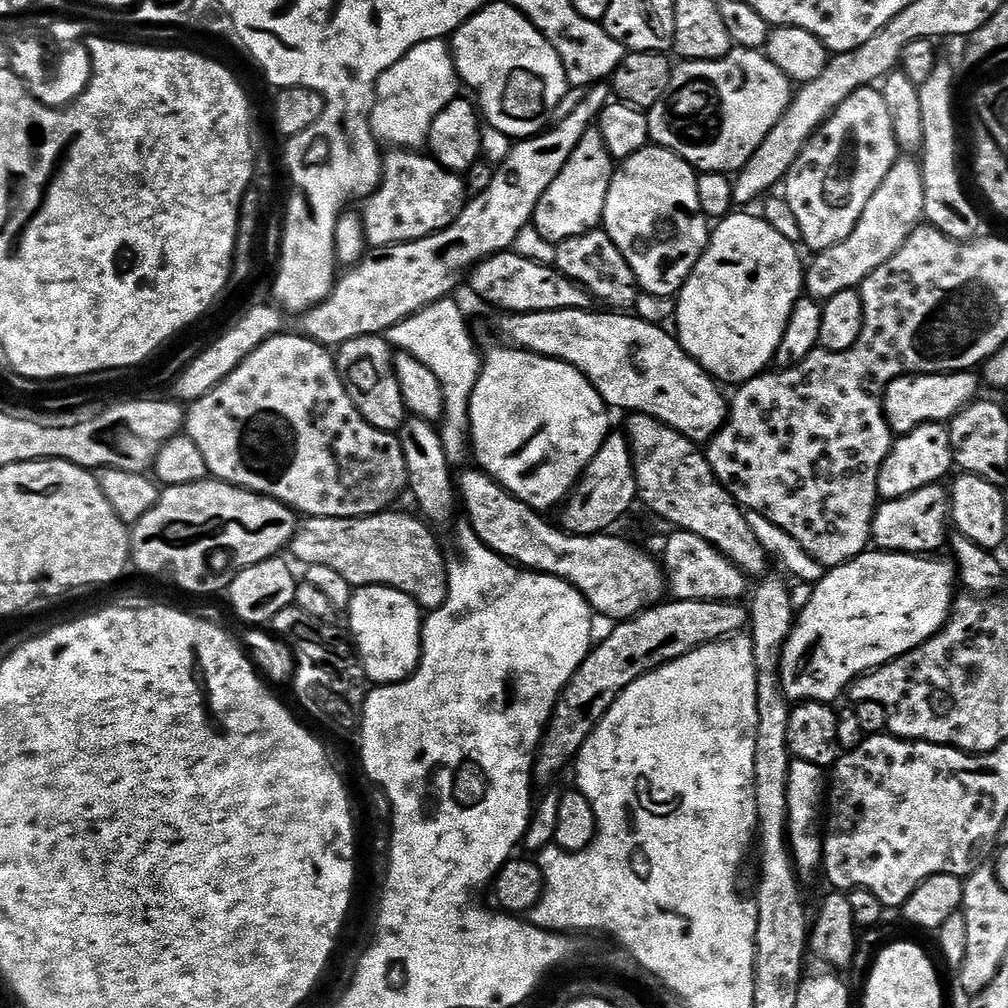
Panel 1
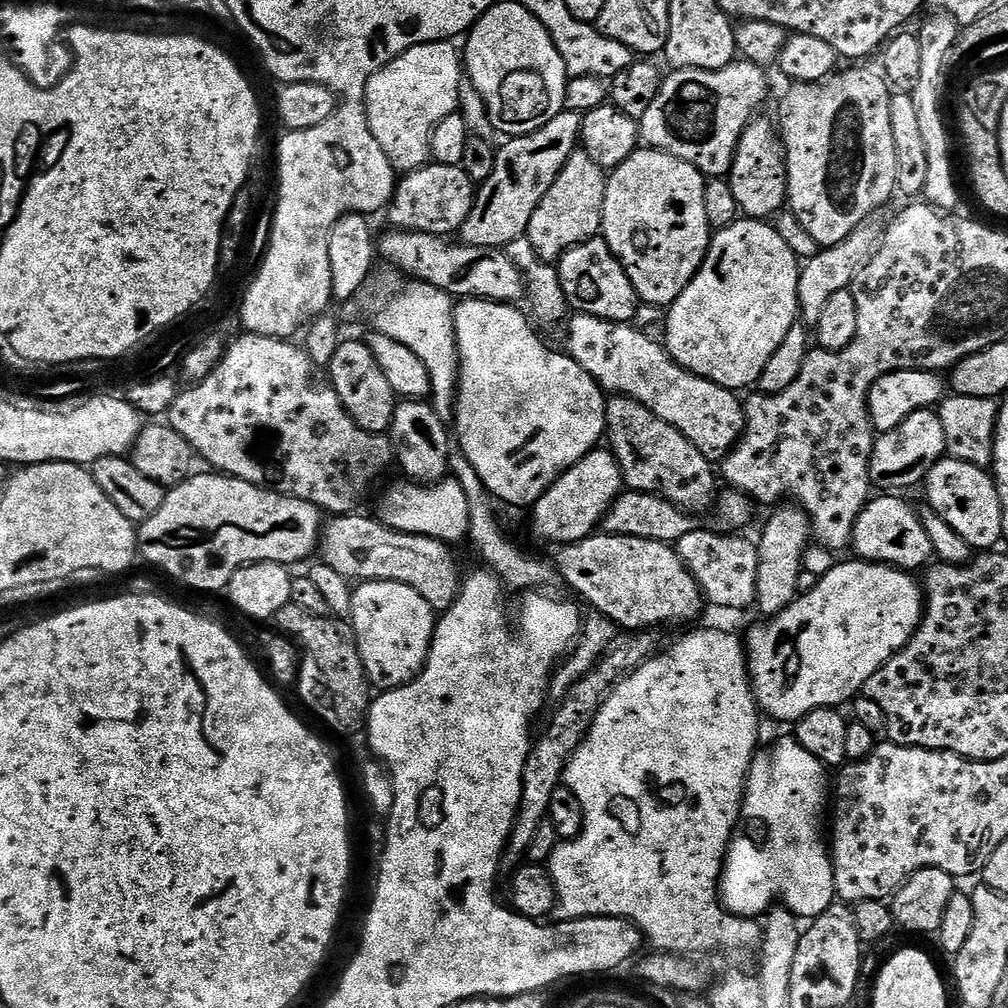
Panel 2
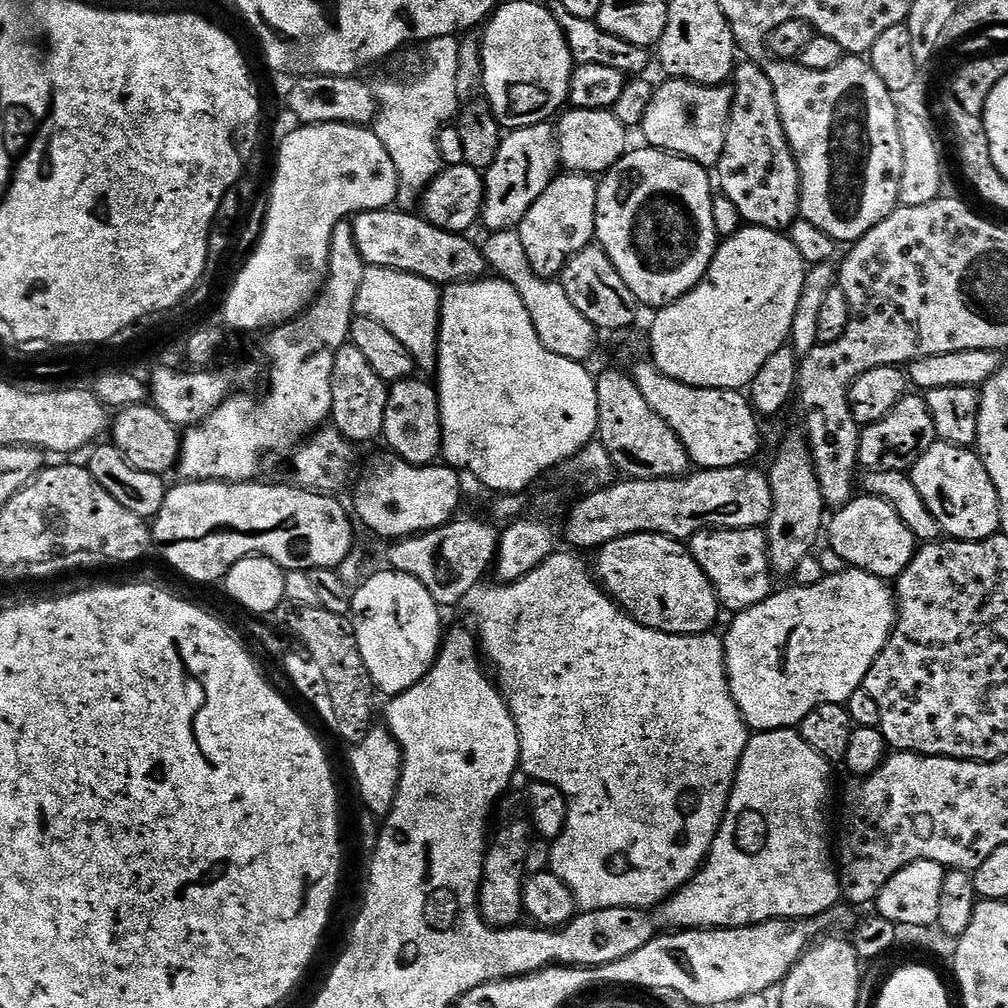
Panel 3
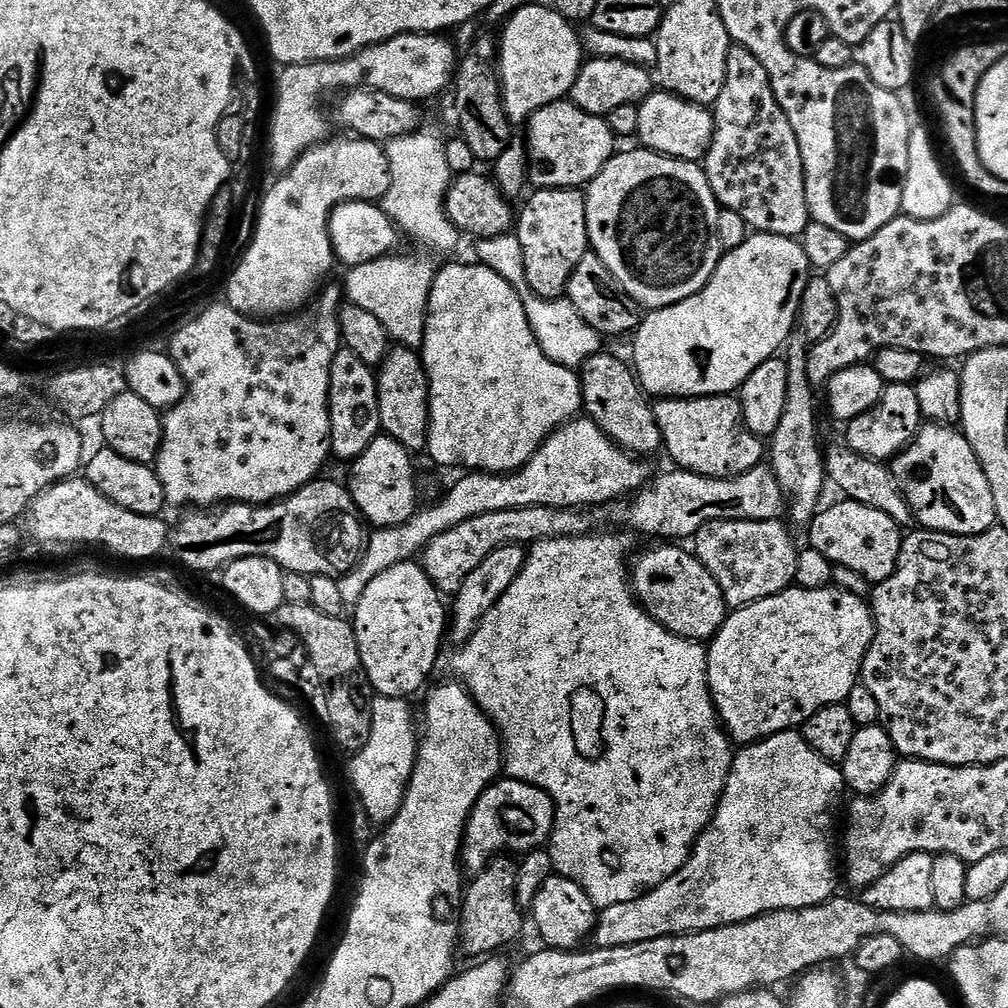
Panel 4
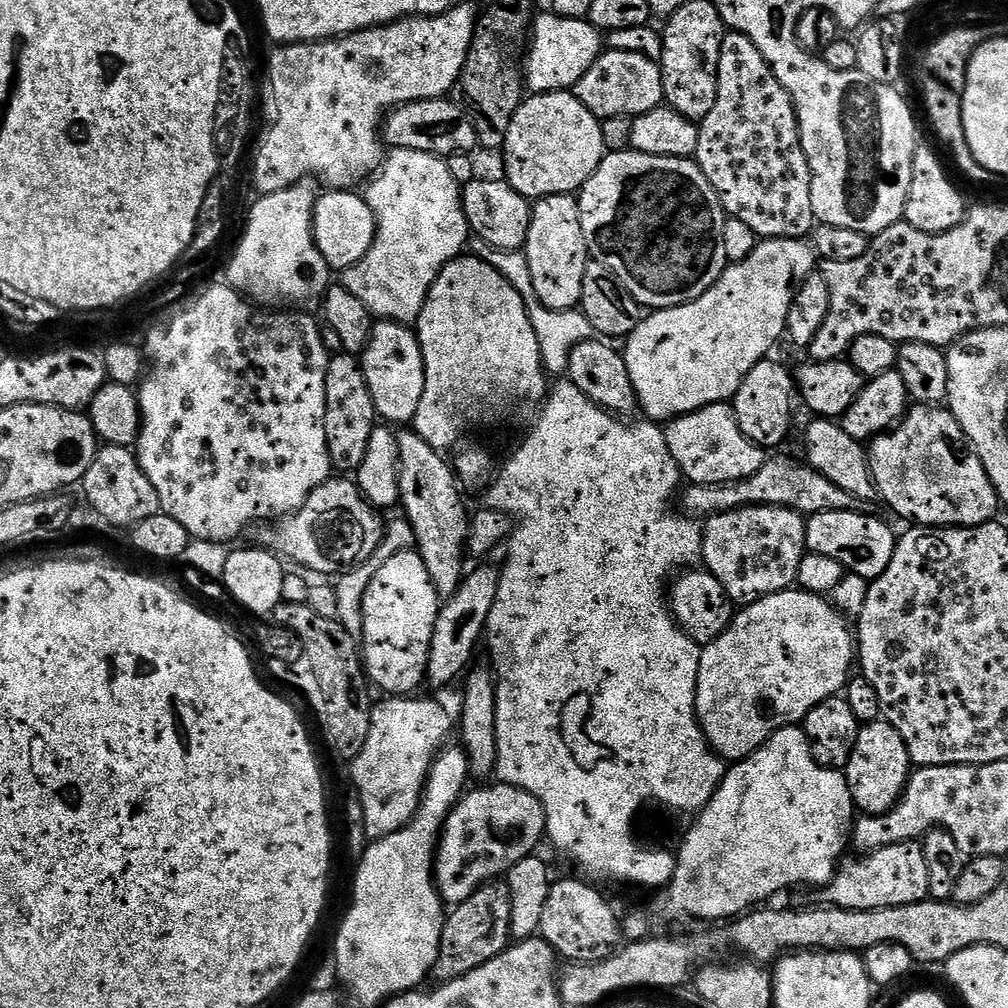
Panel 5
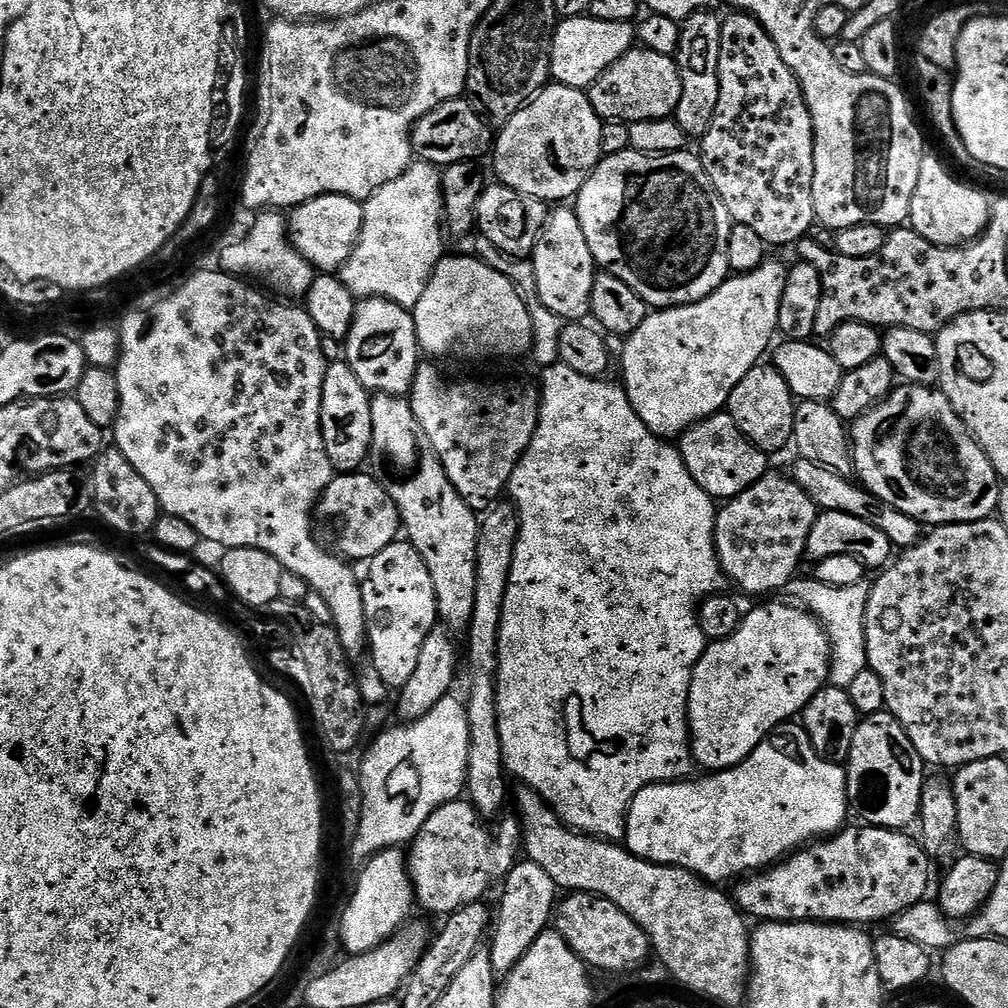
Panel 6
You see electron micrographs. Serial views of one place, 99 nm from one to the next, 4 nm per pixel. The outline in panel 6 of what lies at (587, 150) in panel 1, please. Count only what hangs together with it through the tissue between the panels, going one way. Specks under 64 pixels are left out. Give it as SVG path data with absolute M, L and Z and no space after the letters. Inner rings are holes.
M556 206L549 211L548 220L530 259L534 266L534 282L538 286L538 298L542 298L542 306L546 306L546 310L550 310L550 314L557 316L561 322L587 321L592 310L592 291L598 275L598 265L594 254L590 254L586 234L582 234L582 222L578 222L575 207Z

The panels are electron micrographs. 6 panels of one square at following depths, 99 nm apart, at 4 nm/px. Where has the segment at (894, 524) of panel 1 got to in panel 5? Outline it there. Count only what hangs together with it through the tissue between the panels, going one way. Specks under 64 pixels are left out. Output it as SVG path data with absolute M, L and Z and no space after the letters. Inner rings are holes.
M827 512L814 514L806 520L807 551L822 554L826 558L834 558L834 562L841 564L851 575L861 576L863 580L874 581L890 566L890 558L894 558L897 533L892 533L892 528L884 520L872 516L868 512Z

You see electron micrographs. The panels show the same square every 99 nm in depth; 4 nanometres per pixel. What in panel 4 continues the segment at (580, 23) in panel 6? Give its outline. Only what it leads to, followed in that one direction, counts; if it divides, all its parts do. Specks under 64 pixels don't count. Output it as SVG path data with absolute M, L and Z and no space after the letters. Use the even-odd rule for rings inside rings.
M532 2L525 3L524 8L508 17L503 25L504 34L498 42L500 96L504 99L504 112L513 125L523 125L535 112L542 110L542 106L550 106L555 100L569 95L586 60L581 33L572 28L575 28L573 21L565 18L555 7L543 8Z

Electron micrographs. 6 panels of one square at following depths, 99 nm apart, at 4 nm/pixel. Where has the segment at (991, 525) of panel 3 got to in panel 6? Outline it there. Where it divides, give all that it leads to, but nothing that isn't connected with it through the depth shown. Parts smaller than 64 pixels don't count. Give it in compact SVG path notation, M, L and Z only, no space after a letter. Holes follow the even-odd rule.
M901 383L880 404L875 404L850 424L852 462L859 483L872 492L881 505L902 510L924 526L969 524L987 520L999 509L1001 477L986 458L982 446L969 434L967 426L943 392L923 384Z

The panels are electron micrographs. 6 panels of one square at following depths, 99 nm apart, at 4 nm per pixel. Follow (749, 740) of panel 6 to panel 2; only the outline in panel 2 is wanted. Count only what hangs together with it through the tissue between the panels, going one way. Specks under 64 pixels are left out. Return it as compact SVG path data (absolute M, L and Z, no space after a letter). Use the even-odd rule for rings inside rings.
M852 558L849 564L840 564L837 568L829 570L825 576L821 575L816 581L814 590L799 593L796 601L786 610L782 610L777 616L769 616L763 622L756 624L746 635L746 651L748 654L748 676L752 679L752 692L756 696L759 711L765 717L773 716L776 720L789 720L795 722L801 720L810 710L819 708L835 708L847 705L861 695L864 684L876 671L887 662L896 652L901 652L908 644L908 640L916 633L916 627L924 616L924 590L921 581L915 575L909 574L898 568L891 568L889 564L869 564L867 560Z

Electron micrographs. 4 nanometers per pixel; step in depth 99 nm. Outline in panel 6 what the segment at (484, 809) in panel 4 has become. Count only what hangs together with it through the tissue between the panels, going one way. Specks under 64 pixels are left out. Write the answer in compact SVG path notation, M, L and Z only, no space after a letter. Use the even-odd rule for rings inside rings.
M461 798L434 810L434 814L426 818L422 830L418 830L418 834L412 839L406 852L406 867L412 879L412 888L416 891L416 904L440 916L439 918L447 918L459 908L483 901L492 880L499 881L507 876L512 865L517 863L518 849L522 844L520 822L519 819L511 819L499 821L501 824L496 832L496 840L492 840L491 834L484 829L485 821L476 813L476 807L468 803L467 799Z

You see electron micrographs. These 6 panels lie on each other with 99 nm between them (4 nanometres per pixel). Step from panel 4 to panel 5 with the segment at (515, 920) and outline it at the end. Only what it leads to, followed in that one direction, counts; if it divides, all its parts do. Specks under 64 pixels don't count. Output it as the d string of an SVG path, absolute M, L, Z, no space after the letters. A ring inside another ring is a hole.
M497 878L483 884L466 902L455 905L447 913L442 938L440 956L436 959L434 976L437 981L457 980L470 970L478 970L495 956L501 956L510 946L512 927L510 926L510 898L512 891L503 879Z

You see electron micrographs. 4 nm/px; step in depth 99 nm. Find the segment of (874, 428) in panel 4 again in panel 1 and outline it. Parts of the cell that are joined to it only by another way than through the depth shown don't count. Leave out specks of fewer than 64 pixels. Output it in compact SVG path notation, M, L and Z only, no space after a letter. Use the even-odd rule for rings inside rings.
M947 423L923 424L914 430L910 430L910 434L896 436L895 439L893 439L890 454L886 454L886 462L882 462L882 470L878 474L878 490L884 500L902 498L914 490L922 490L922 486L941 483L941 481L945 479L943 476L946 475L948 471L953 471L955 462L956 455L950 442Z

